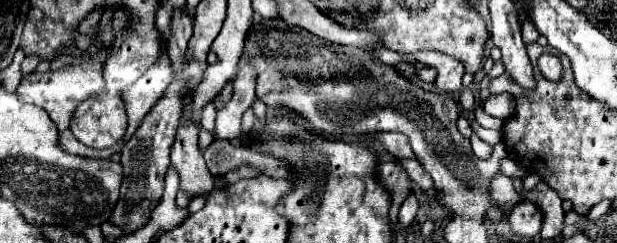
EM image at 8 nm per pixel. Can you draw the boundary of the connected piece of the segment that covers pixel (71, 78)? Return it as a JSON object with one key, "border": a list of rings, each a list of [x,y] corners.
{"border":[[[83,63],[83,65],[71,65],[71,67],[61,67],[57,71],[45,71],[45,73],[29,73],[21,77],[21,83],[17,87],[17,95],[19,99],[23,99],[23,103],[29,105],[37,105],[43,107],[51,121],[57,125],[59,131],[59,145],[73,155],[85,155],[85,157],[93,157],[93,159],[109,159],[113,153],[121,151],[121,147],[125,145],[125,141],[109,147],[109,149],[91,149],[83,143],[79,143],[71,131],[71,113],[75,113],[75,107],[79,107],[79,103],[83,103],[85,99],[93,97],[95,93],[99,93],[99,89],[103,87],[103,77],[101,77],[103,65],[93,65],[93,63]]]}

